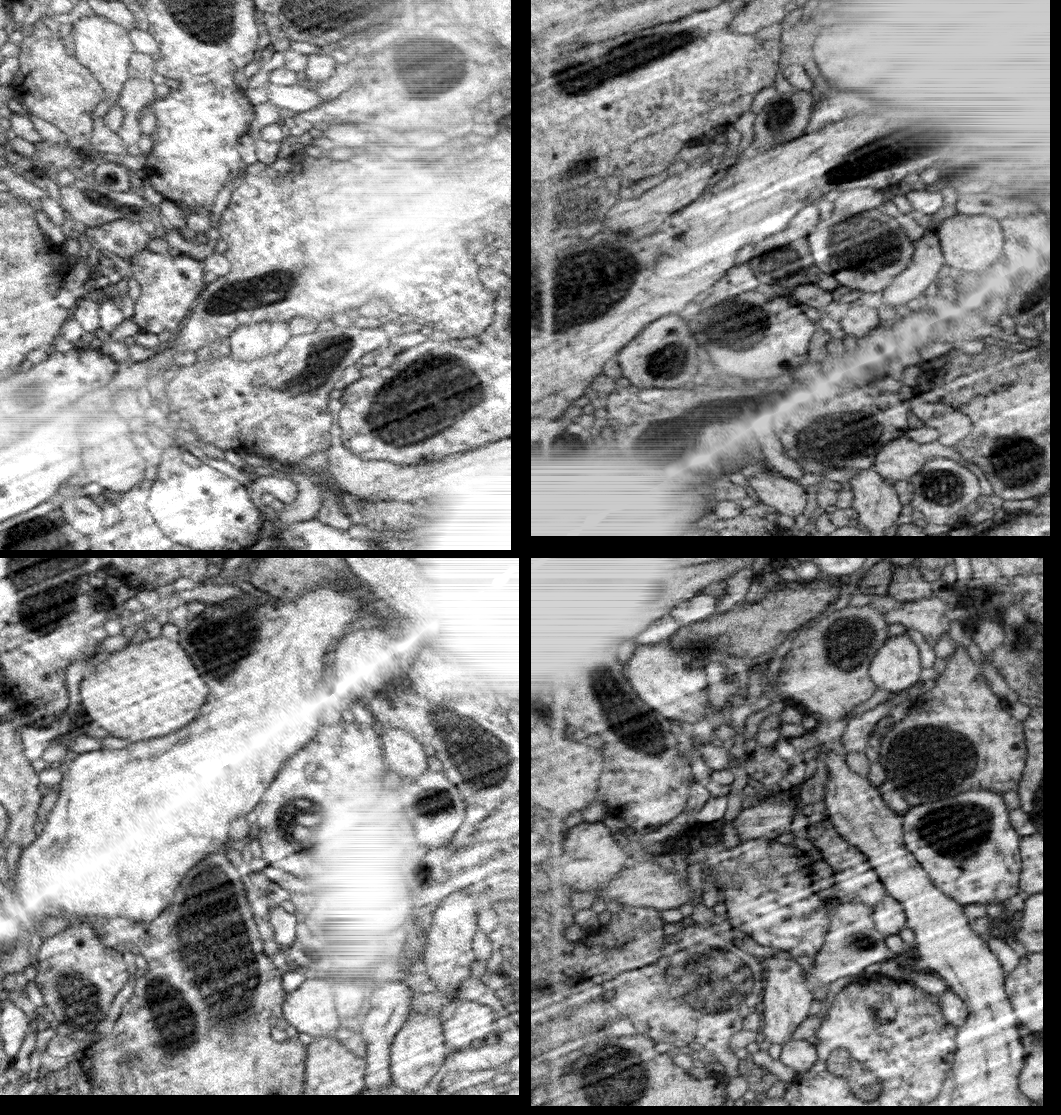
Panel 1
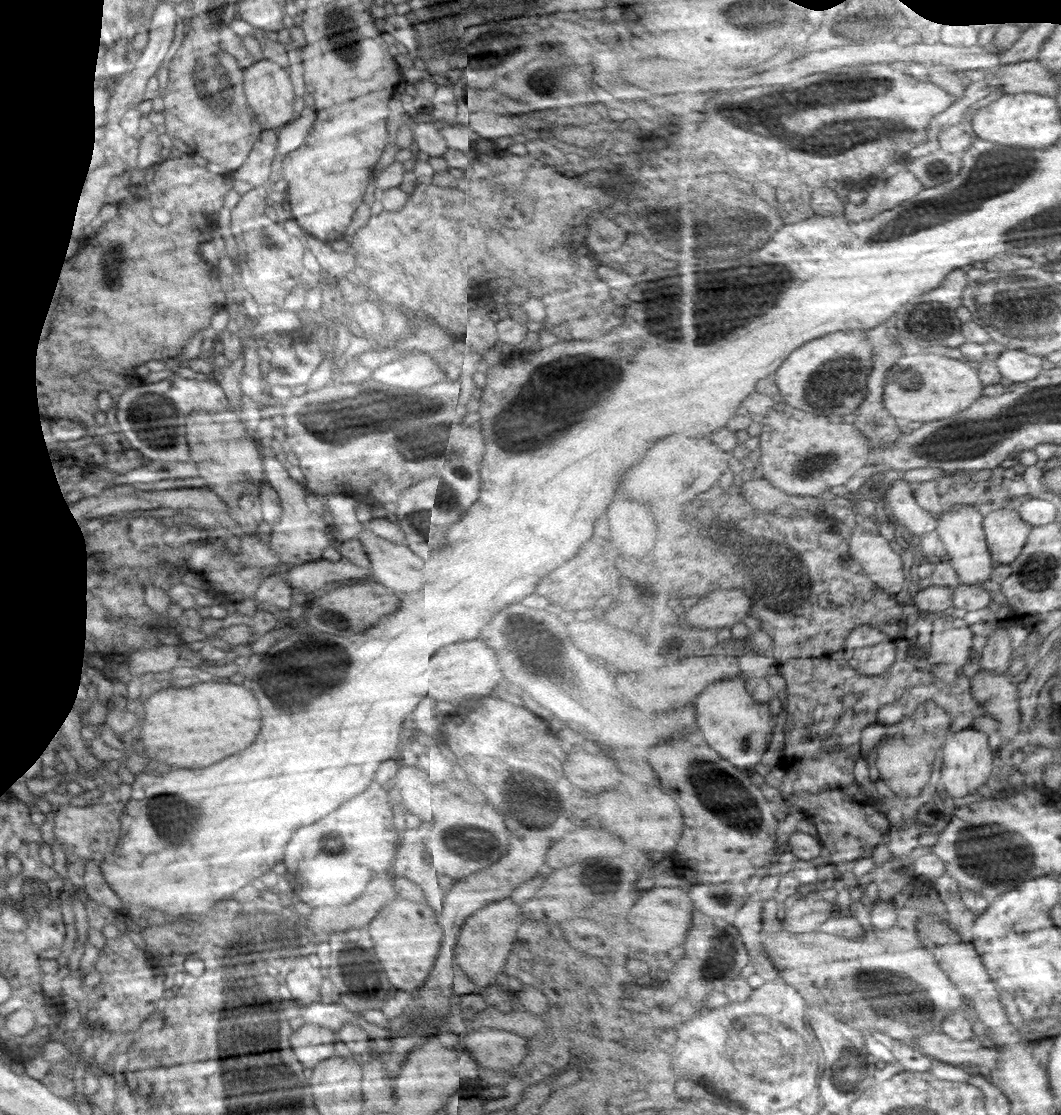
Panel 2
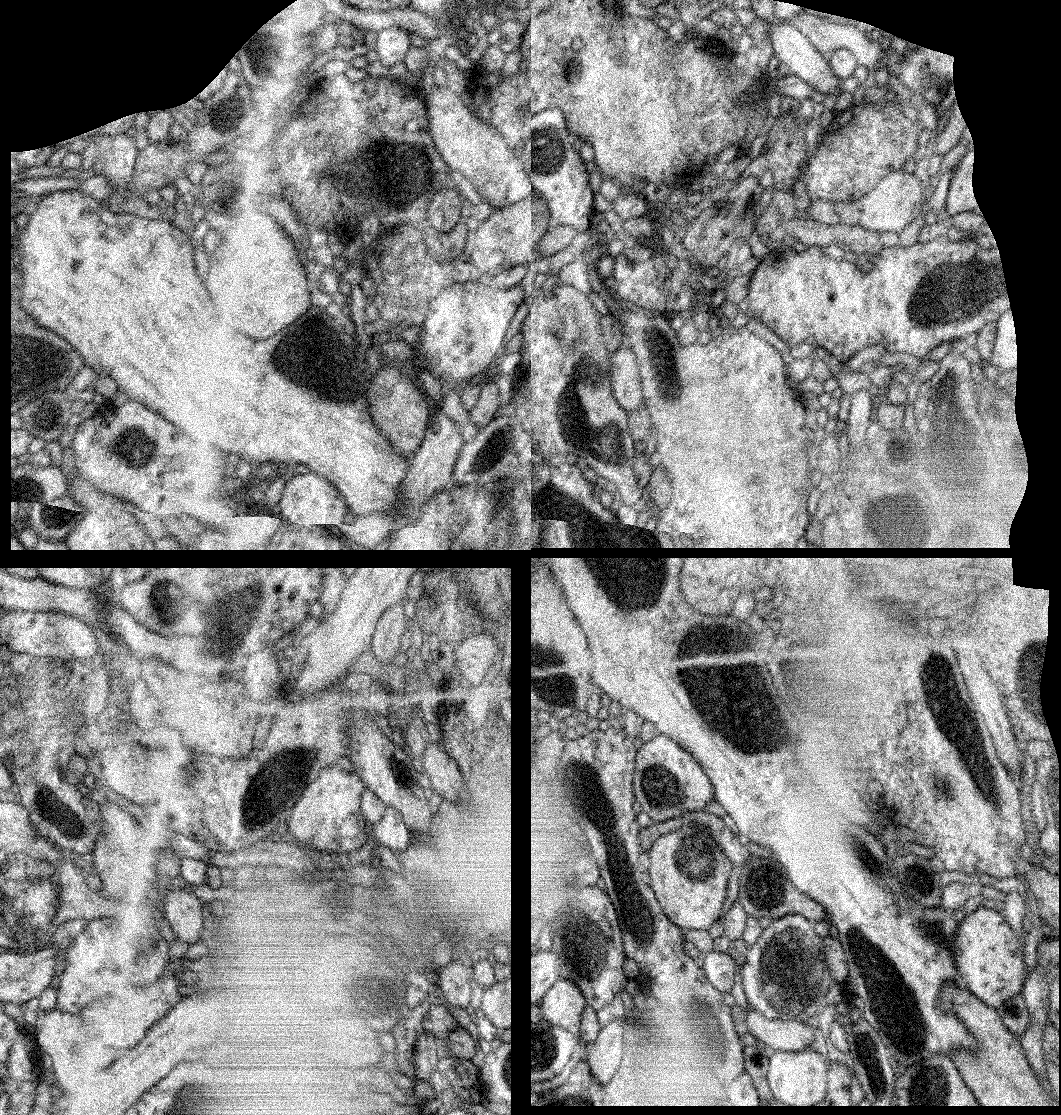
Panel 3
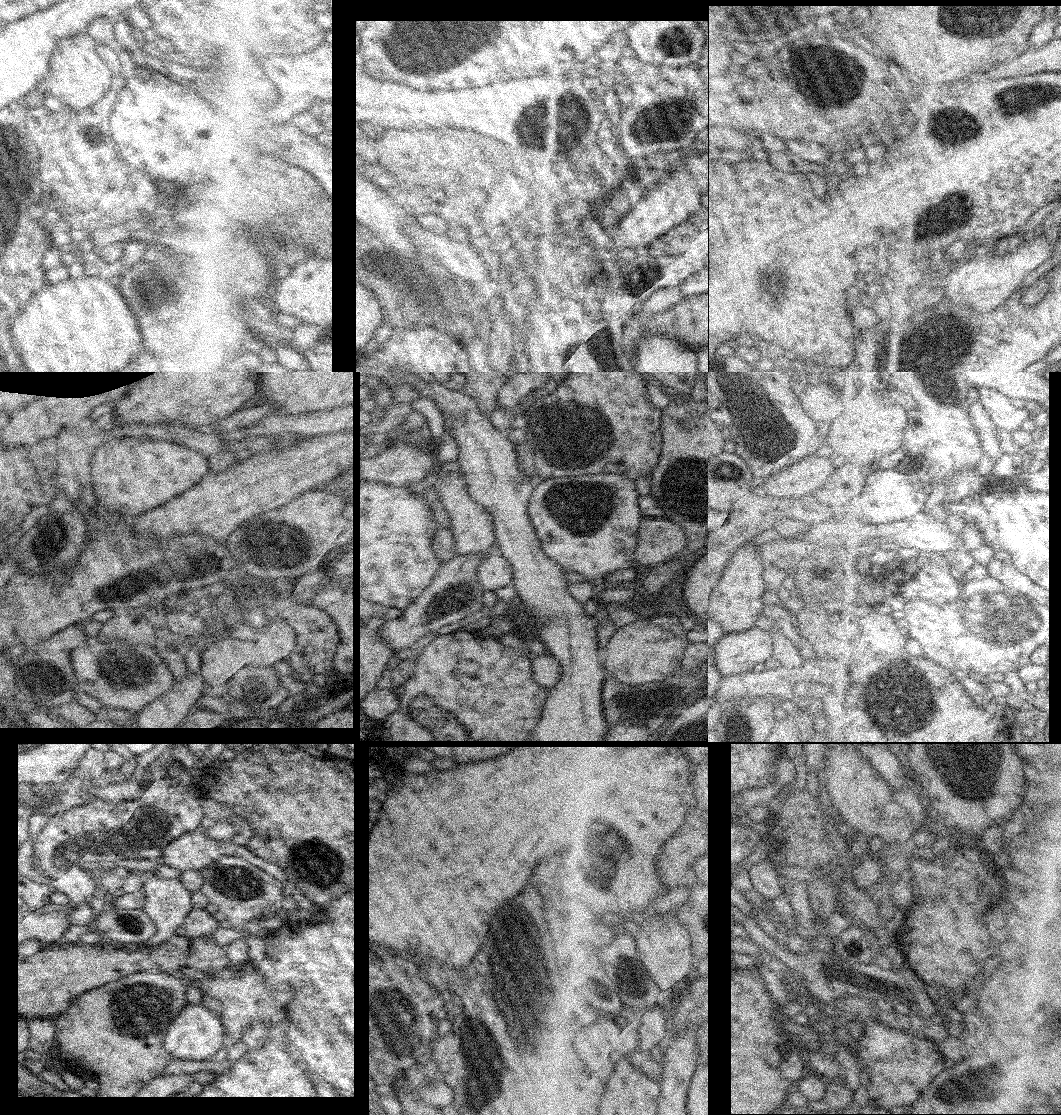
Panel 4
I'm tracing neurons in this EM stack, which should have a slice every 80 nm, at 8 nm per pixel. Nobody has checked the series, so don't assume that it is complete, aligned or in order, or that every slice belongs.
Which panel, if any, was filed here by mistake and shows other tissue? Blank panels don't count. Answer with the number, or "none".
none

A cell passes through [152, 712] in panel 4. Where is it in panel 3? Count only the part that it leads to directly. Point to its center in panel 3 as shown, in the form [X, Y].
[793, 1037]

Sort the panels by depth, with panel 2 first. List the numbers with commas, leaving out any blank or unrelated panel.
2, 3, 1, 4

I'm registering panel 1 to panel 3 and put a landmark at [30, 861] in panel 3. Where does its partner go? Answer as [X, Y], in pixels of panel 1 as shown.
[672, 970]

